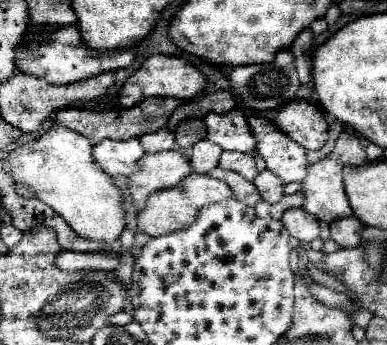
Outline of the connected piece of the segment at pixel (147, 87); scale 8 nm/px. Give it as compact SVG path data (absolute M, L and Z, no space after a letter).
M151 55L139 71L135 71L121 89L121 107L135 107L147 97L175 97L175 99L191 99L207 87L207 77L197 71L191 63L181 57L167 55Z

